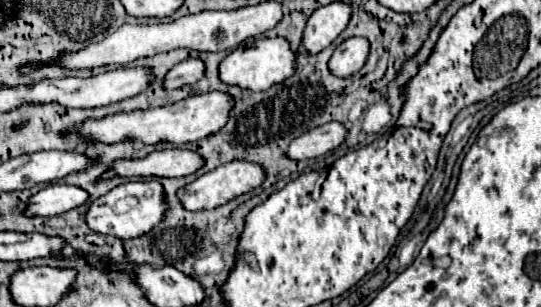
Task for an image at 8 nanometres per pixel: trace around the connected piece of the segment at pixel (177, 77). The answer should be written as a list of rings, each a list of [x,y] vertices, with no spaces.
[[[188,58],[188,60],[176,64],[168,72],[164,86],[166,88],[180,88],[186,84],[196,84],[200,78],[204,78],[204,70],[206,70],[206,66],[200,58]]]

